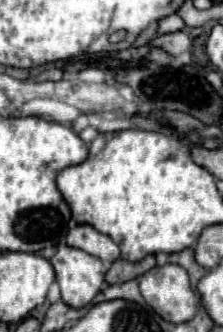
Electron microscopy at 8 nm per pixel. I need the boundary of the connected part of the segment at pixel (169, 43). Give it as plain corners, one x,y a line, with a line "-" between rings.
174,32
174,34
164,34
164,36
160,36
160,38
156,38
156,40
150,42
150,46
158,46
158,44
160,44
170,56
178,56
178,54
190,50
192,38
190,38
188,34
184,34
184,32

